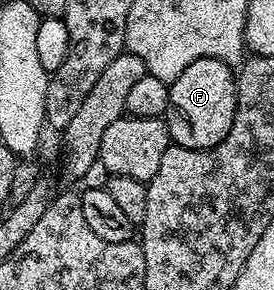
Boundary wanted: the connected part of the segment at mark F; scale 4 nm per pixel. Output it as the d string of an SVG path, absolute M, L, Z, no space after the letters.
M218 59L195 61L187 65L183 73L179 73L175 82L169 84L169 138L176 146L192 151L205 151L208 147L219 145L235 121L236 108L237 81L234 68Z

